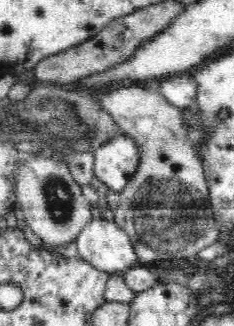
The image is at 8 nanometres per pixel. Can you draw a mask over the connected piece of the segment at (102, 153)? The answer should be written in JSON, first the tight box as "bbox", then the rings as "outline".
{"bbox":[94,136,138,192],"outline":[[[126,136],[116,137],[100,145],[94,155],[94,176],[109,192],[125,189],[137,169],[138,153]]]}

